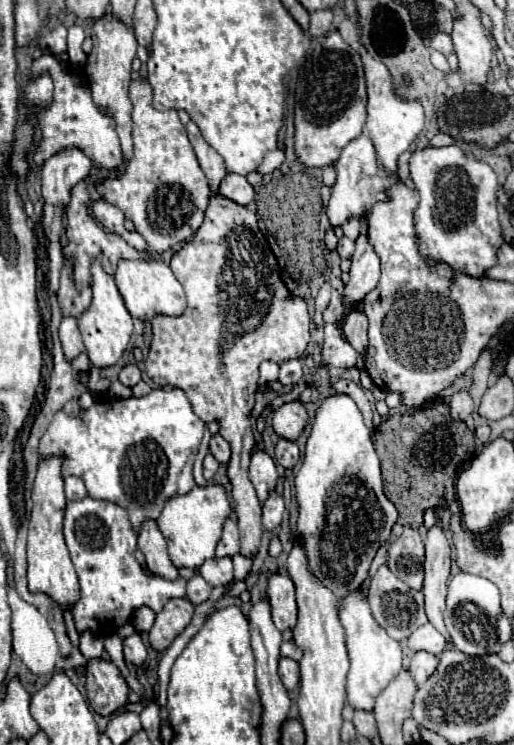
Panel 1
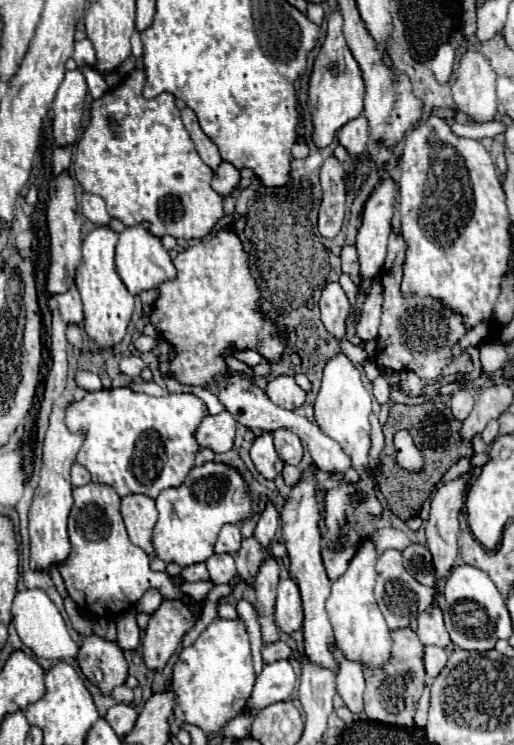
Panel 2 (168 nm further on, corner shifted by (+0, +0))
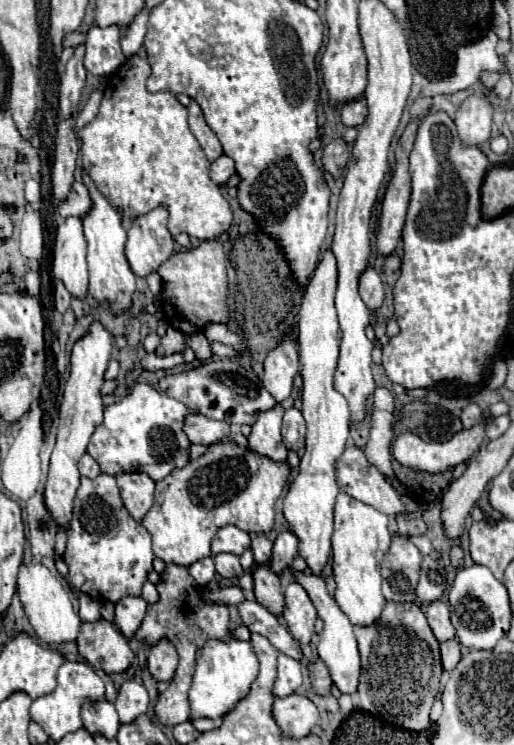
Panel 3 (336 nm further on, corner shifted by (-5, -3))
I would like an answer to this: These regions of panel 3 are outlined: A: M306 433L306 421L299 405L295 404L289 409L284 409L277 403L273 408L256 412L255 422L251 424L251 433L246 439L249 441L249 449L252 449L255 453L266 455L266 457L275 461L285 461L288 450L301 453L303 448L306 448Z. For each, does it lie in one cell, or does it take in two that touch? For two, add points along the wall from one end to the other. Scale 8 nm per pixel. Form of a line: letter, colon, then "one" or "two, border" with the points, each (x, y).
A: two, border (284, 409), (281, 417), (280, 431), (282, 443), (288, 449)

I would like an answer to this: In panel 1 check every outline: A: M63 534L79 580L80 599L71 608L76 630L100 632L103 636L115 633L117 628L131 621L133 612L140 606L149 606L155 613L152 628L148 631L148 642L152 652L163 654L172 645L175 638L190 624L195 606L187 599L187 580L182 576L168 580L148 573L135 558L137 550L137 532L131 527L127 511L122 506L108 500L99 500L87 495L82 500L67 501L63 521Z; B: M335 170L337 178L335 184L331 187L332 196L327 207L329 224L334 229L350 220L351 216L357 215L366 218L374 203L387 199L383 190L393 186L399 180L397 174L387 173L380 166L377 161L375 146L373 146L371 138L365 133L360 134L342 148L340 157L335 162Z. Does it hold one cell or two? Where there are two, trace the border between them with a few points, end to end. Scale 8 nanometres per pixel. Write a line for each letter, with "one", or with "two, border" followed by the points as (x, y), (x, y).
A: two, border (186, 598), (173, 597), (160, 611), (155, 613)
B: one

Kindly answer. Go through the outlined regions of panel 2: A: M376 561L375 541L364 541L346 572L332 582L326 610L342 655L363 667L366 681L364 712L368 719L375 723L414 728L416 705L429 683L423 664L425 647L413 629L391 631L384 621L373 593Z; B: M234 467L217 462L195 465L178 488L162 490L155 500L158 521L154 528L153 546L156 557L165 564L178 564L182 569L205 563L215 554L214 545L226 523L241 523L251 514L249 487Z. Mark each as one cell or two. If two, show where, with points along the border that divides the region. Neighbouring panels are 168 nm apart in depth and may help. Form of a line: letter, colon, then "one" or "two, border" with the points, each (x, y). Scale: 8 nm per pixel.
A: two, border (391, 631), (393, 646), (385, 664), (377, 670), (363, 667)
B: one

